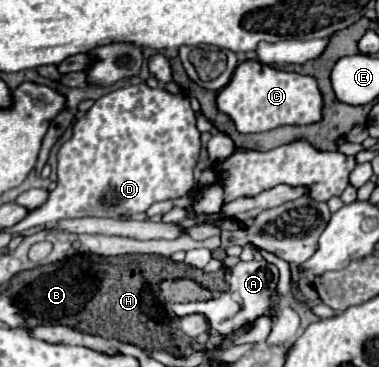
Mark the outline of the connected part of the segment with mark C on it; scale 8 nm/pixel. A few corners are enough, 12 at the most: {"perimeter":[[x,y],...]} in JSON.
{"perimeter":[[244,61],[218,95],[240,133],[322,119],[314,77]]}

